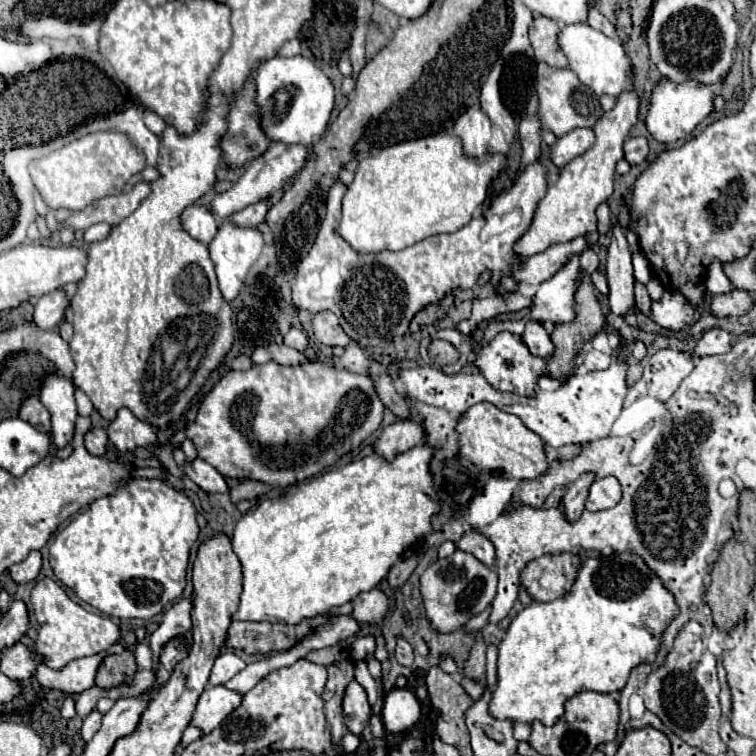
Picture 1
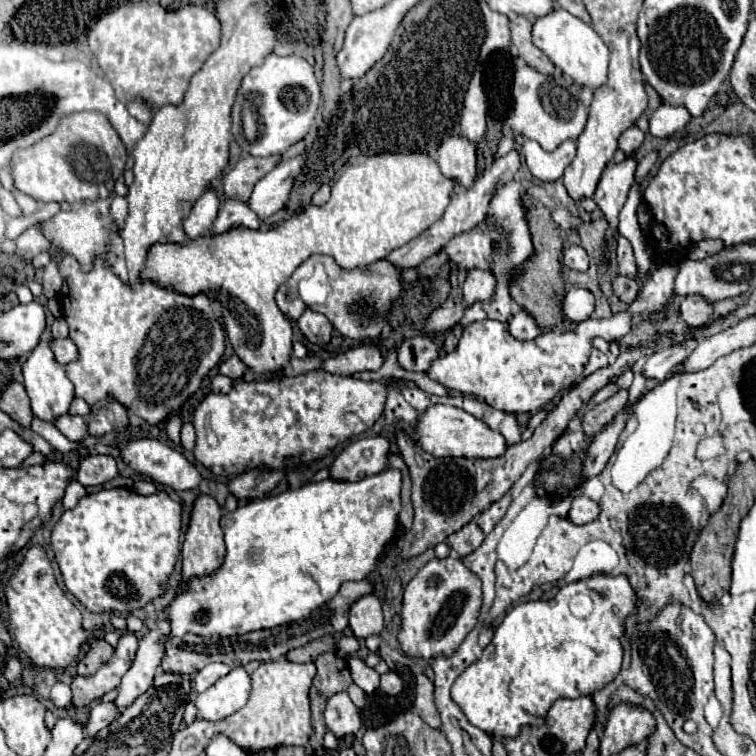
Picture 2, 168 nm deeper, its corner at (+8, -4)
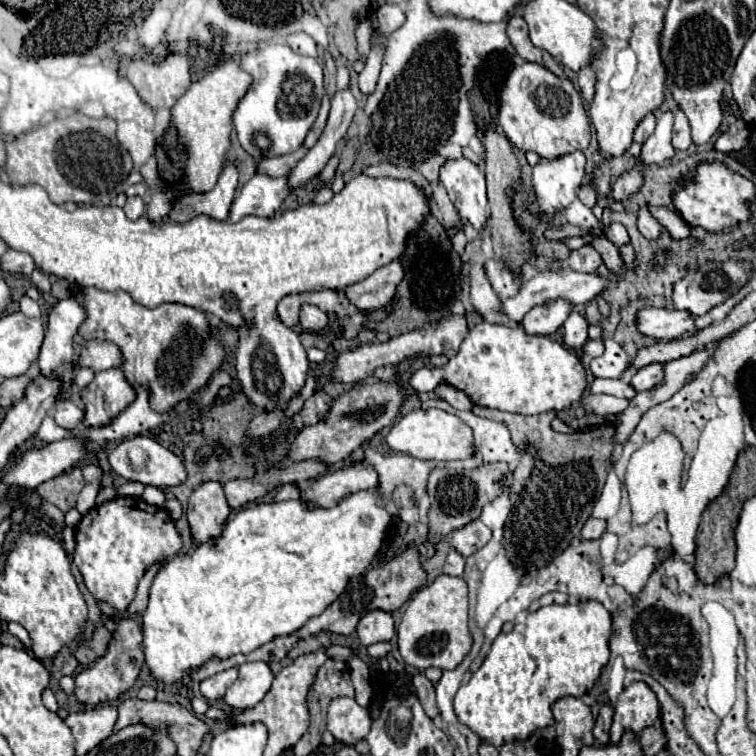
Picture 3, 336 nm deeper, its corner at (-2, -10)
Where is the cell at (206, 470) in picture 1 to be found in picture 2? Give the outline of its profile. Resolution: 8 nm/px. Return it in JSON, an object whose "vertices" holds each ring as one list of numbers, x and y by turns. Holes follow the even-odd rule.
{"vertices":[[156,439,128,443,128,447,122,449,122,459,132,469,152,477,156,483,172,487,174,491,198,489,202,483,198,469,180,451]]}

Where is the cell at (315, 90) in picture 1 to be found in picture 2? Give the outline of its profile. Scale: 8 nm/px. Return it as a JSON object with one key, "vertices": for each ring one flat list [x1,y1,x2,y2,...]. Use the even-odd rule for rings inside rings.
{"vertices":[[270,53,262,65,252,67,250,73,242,79,242,85,236,95,236,103,232,107,232,135,242,147,242,151,248,151,254,157,282,155,288,147,292,147,294,143,302,141,308,135,314,123,318,105,320,105,320,85,314,77,312,65,306,59,296,55,280,57],[252,93,260,95,258,113,264,123,264,129,254,143,248,143,242,131,242,105]]}

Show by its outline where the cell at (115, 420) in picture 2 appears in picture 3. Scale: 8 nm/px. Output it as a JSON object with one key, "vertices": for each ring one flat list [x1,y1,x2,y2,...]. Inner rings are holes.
{"vertices":[[120,367,98,371,84,389,80,389,80,401,84,405,86,427,106,425,118,411,124,411,136,399,136,391,126,381]]}

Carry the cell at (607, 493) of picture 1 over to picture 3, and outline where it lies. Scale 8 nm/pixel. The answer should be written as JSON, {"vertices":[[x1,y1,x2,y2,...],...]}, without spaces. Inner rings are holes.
{"vertices":[[590,517,590,519,584,523,584,527,582,527,582,539,586,539,586,541,600,539,604,531,606,531,606,521,600,521,600,519]]}

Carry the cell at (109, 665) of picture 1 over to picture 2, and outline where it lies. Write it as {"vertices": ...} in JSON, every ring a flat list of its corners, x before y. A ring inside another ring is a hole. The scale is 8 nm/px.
{"vertices":[[94,639,90,651,84,655,84,659,78,661,78,675,94,675,104,663,108,663,114,655,114,649,104,639]]}

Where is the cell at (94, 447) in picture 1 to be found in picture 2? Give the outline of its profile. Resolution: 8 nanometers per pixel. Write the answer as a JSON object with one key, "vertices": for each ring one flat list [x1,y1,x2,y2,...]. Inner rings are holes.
{"vertices":[[64,415,56,421,56,427,60,429,62,435,66,435,70,441,80,443,88,437,88,423,84,417,72,417,72,415]]}

